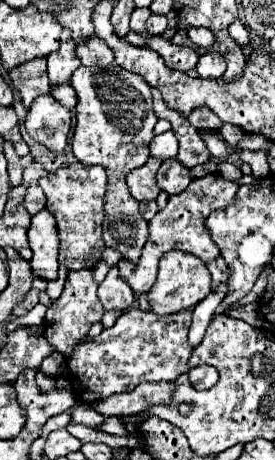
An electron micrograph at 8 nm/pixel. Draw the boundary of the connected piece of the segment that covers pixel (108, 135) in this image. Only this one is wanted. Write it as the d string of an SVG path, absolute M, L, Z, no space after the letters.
M96 35L88 43L76 47L76 55L84 61L72 75L70 85L76 89L76 131L72 139L72 151L80 163L102 165L108 173L108 217L104 221L106 247L114 247L132 261L138 261L144 241L148 239L148 223L138 211L138 201L130 195L126 175L142 167L150 153L148 143L152 141L152 129L158 121L152 109L152 87L136 73L120 69L112 51Z

